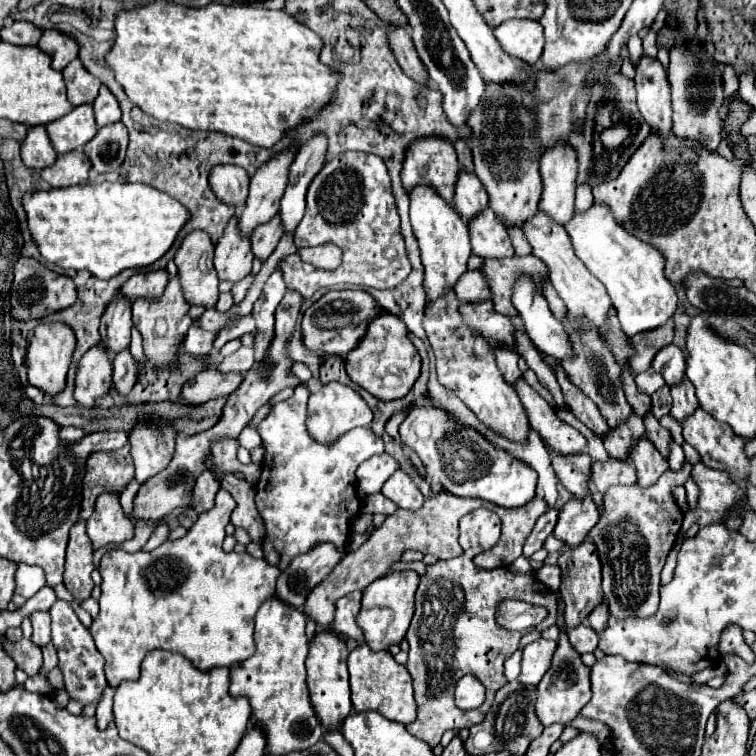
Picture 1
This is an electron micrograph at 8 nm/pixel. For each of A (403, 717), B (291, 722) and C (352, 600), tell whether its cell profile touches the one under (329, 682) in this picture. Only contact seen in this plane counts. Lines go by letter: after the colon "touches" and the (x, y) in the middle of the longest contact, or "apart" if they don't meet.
A: touches (348, 679)
B: touches (309, 691)
C: touches (335, 631)

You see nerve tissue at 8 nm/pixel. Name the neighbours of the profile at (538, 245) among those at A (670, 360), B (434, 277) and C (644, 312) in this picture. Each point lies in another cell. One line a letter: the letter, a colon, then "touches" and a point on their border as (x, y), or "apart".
A: apart
B: apart
C: touches (587, 267)

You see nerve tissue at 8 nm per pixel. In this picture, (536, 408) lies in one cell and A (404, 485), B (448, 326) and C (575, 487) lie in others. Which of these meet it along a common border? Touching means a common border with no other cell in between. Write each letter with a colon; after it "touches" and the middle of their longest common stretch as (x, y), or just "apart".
A: apart
B: touches (522, 406)
C: touches (565, 454)

